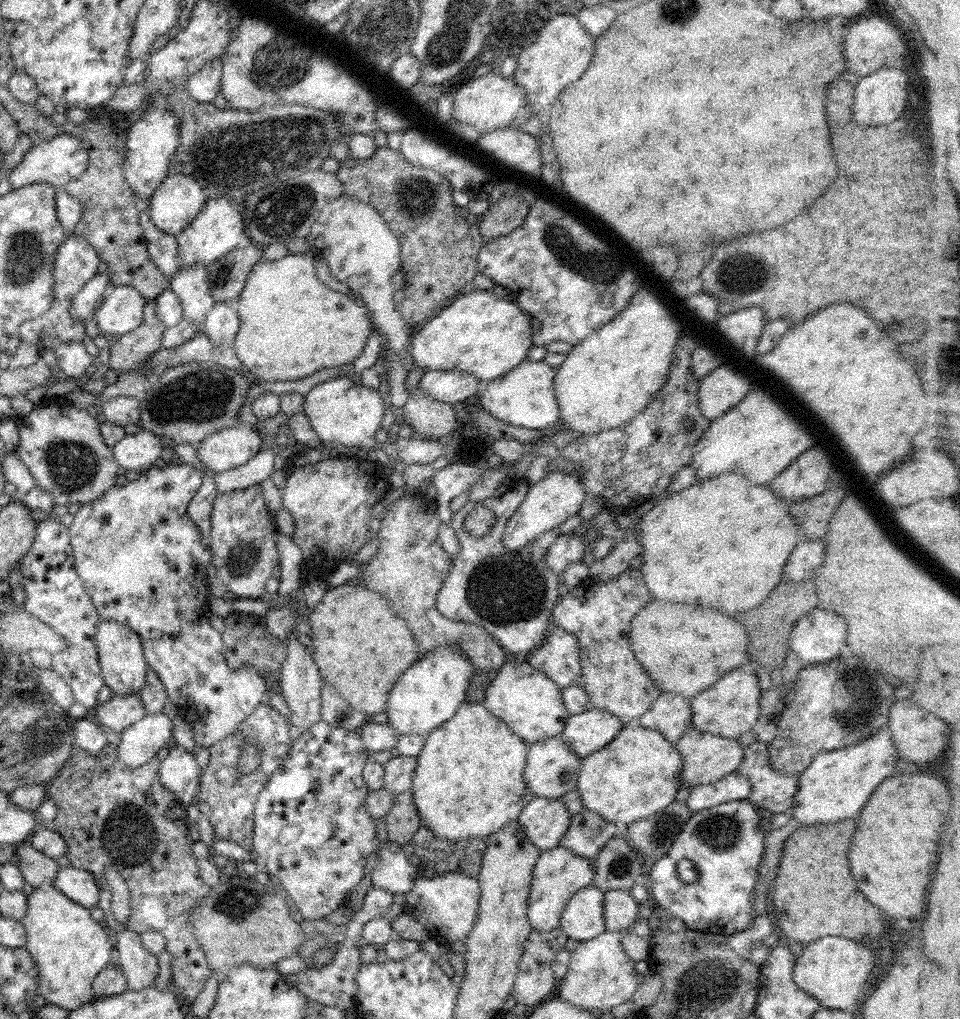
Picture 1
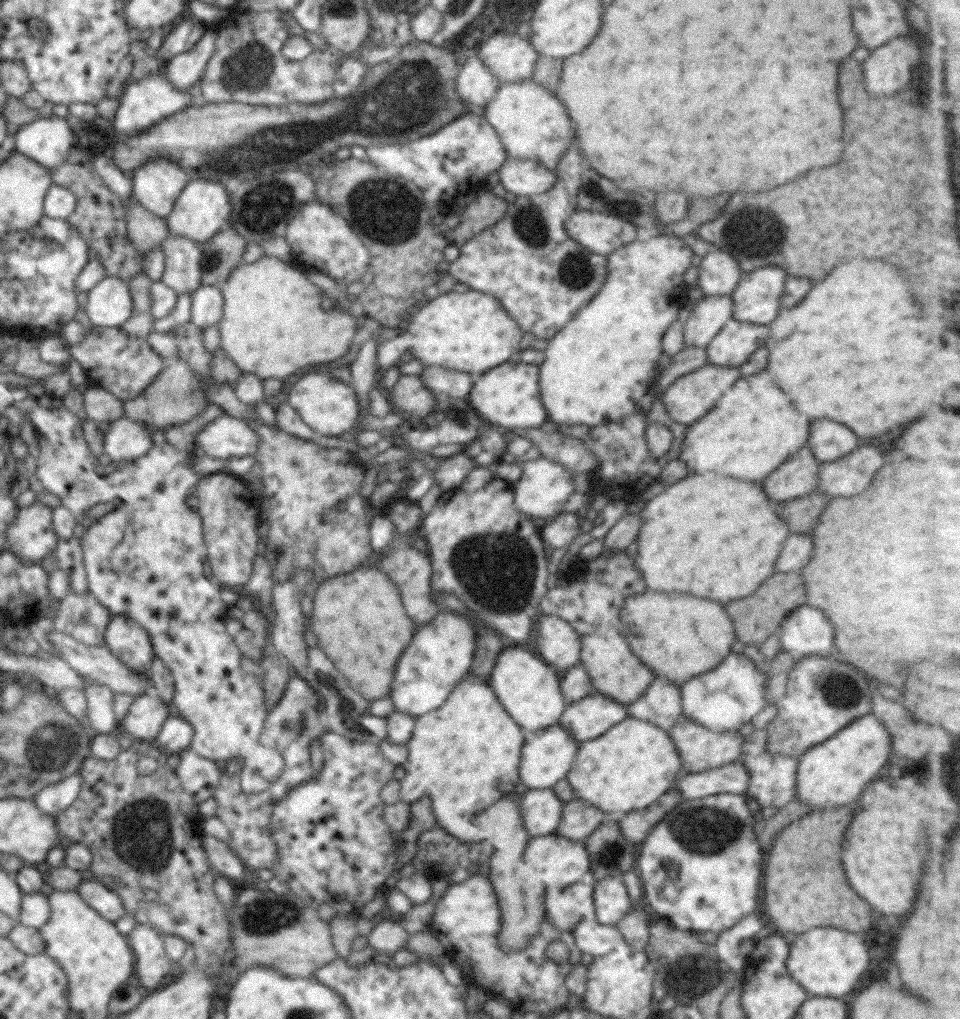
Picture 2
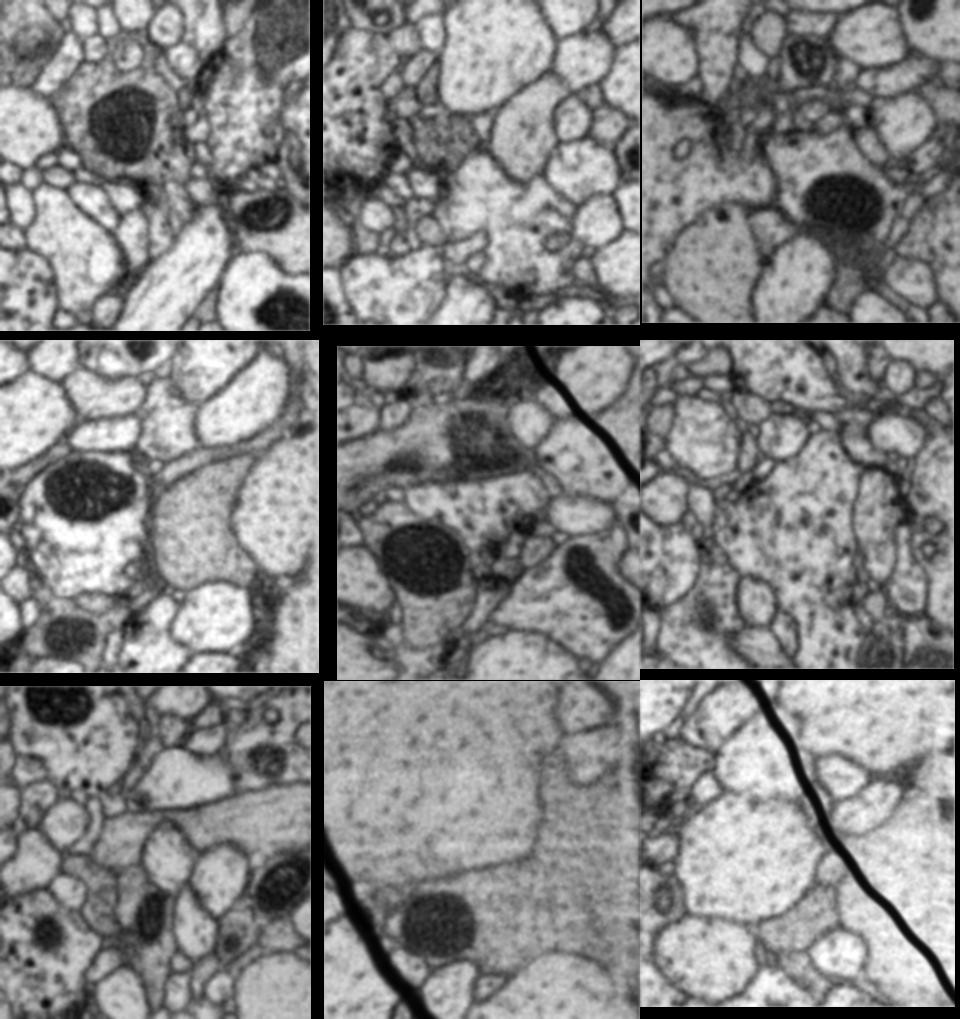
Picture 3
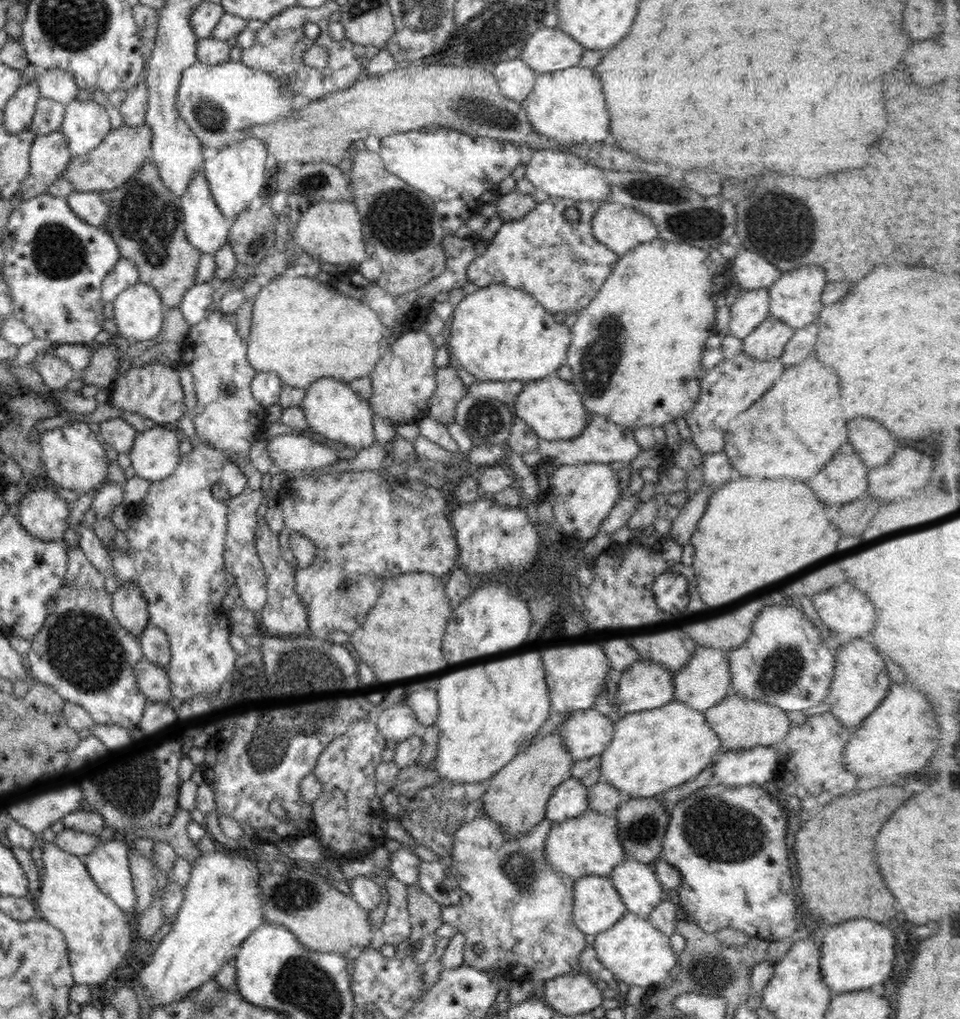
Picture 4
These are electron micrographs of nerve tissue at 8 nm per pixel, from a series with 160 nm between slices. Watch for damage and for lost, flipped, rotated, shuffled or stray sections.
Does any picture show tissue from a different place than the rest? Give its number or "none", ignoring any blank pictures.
none

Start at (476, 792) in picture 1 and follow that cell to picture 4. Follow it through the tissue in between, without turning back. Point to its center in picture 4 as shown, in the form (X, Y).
(494, 698)

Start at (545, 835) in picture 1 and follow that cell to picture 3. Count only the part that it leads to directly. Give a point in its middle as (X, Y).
(572, 119)

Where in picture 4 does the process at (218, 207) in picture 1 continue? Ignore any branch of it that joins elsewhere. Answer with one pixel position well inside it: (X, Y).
(237, 175)

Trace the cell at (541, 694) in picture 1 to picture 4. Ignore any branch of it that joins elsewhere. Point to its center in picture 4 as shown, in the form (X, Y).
(575, 672)

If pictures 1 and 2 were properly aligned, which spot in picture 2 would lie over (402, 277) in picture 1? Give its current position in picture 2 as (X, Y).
(376, 283)

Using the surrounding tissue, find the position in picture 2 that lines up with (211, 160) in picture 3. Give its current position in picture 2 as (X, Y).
(232, 861)

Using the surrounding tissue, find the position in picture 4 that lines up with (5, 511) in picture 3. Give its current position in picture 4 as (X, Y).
(639, 850)

